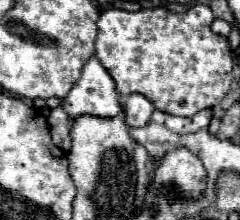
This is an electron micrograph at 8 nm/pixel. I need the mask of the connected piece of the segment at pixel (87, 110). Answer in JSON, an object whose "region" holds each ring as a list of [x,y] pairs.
{"region":[[[96,56],[84,64],[82,76],[62,100],[62,108],[70,120],[76,120],[84,114],[114,118],[122,112],[124,106],[120,94],[116,92],[116,84]]]}

